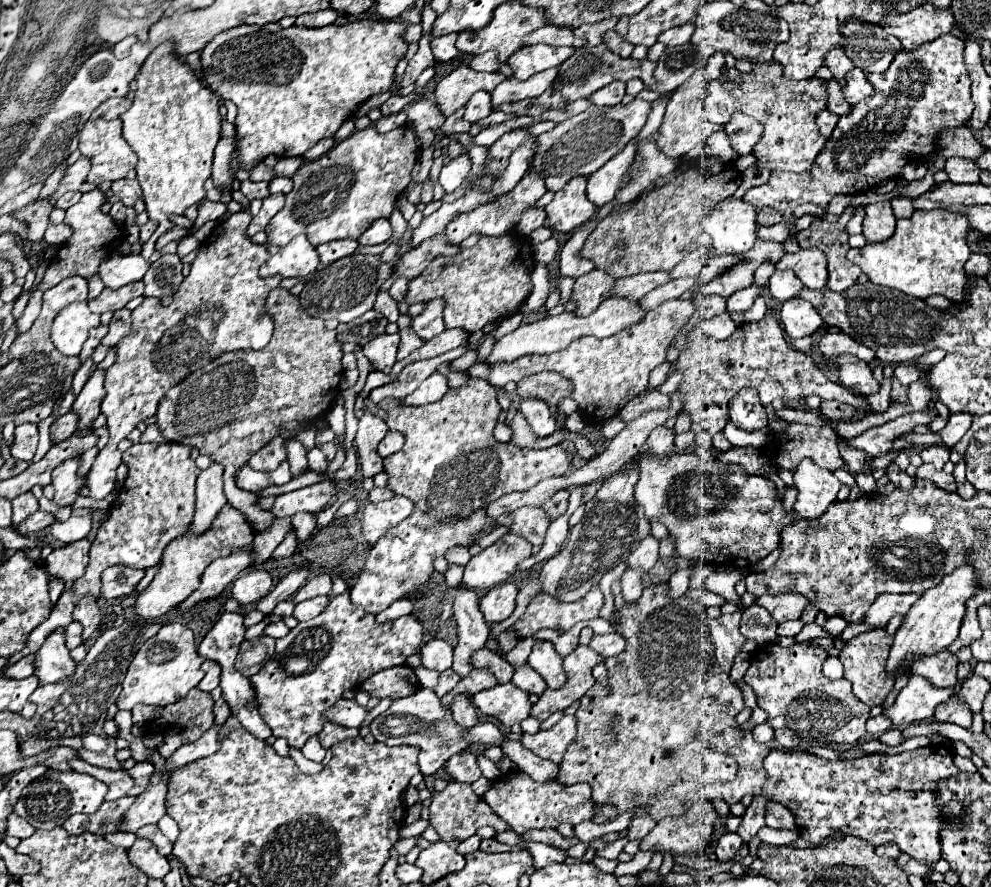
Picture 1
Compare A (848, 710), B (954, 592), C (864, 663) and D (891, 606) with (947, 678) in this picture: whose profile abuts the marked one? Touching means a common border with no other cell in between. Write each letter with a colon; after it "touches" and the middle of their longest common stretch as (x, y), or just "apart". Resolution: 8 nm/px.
A: apart
B: touches (925, 656)
C: apart
D: apart

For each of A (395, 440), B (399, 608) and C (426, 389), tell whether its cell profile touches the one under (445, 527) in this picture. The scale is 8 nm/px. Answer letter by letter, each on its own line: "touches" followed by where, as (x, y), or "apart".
A: touches (402, 445)
B: touches (391, 604)
C: touches (424, 403)

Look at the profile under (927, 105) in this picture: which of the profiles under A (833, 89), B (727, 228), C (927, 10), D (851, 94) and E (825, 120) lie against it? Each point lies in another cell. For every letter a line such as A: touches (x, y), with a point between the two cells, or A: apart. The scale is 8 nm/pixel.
A: touches (846, 113)
B: touches (749, 203)
C: touches (925, 42)
D: touches (870, 95)
E: touches (833, 128)

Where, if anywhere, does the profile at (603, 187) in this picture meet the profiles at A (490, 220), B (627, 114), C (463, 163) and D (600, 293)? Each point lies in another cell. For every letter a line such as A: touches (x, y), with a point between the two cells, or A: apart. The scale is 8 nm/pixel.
A: apart
B: touches (611, 157)
C: apart
D: apart

